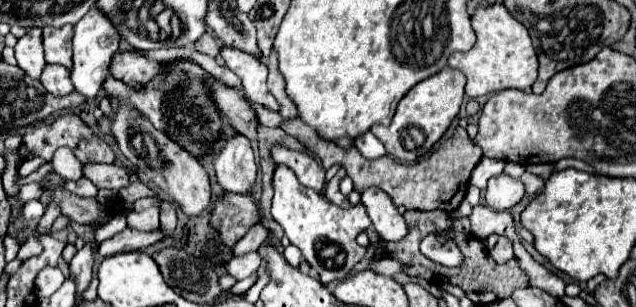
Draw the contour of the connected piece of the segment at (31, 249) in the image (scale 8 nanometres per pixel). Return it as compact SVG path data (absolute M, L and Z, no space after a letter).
M34 235L34 237L30 237L30 239L20 247L20 251L18 251L18 257L16 257L16 259L24 261L24 259L34 257L34 255L40 255L40 253L42 253L42 245L36 241L36 235Z

